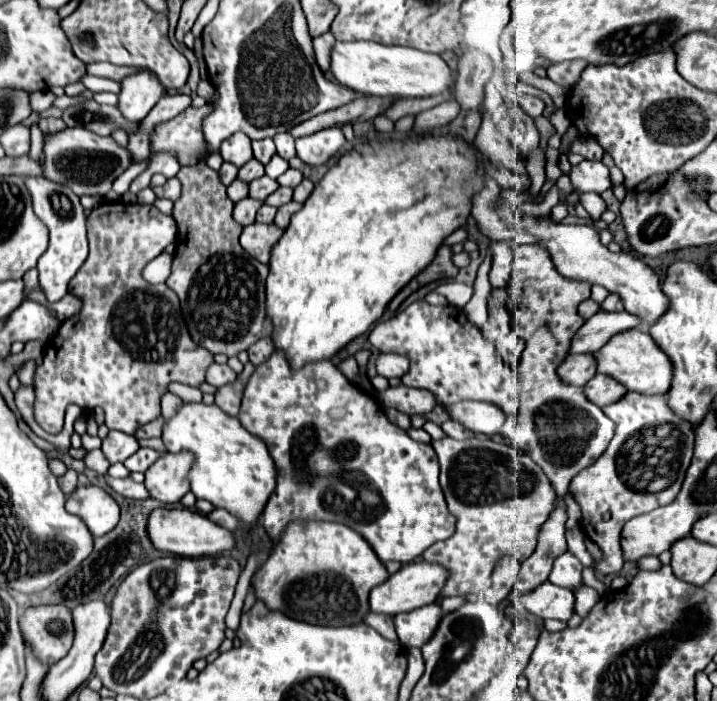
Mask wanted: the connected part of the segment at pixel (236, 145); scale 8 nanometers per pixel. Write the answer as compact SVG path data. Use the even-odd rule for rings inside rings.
M234 133L220 145L220 155L224 161L234 163L236 167L242 167L246 161L252 159L252 147L250 137L246 133Z

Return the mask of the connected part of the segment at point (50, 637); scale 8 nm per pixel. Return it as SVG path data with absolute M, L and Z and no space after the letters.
M64 605L28 607L20 617L20 631L32 653L44 665L54 665L72 647L72 611Z

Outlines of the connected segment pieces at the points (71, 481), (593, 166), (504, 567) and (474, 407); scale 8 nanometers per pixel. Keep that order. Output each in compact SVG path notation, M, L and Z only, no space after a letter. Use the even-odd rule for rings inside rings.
M68 469L62 477L58 477L58 485L66 495L70 495L78 485L78 473L74 469Z
M584 159L576 167L572 167L570 181L572 181L572 187L576 193L586 193L586 191L604 193L606 189L612 187L608 167L602 161Z
M504 555L496 561L496 567L492 571L492 585L490 589L486 591L484 599L492 605L498 605L500 601L508 599L508 595L512 593L514 589L514 583L516 583L516 577L518 577L518 569L520 569L520 563L512 557L512 555Z
M458 401L456 405L448 407L448 413L454 421L470 429L472 433L484 435L498 435L506 425L508 417L496 409L496 405L488 405L484 401Z

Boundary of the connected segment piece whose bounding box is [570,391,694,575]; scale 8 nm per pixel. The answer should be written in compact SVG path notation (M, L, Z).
M628 391L620 401L602 407L602 411L616 423L616 435L594 463L572 479L570 491L582 509L580 525L584 533L604 551L604 559L594 569L604 575L616 575L624 565L620 547L624 523L672 503L680 493L692 459L694 427L668 409L664 395Z

